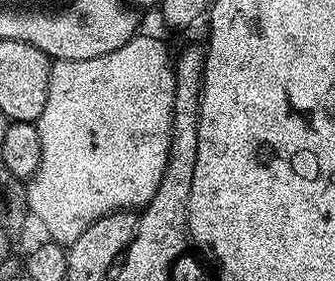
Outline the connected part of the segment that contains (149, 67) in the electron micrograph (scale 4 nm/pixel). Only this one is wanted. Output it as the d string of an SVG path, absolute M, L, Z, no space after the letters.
M136 35L132 37L129 43L125 43L125 47L117 47L117 51L109 51L109 55L97 55L97 59L81 59L80 61L55 61L51 67L49 75L49 95L45 99L45 111L41 111L38 121L34 122L37 127L37 135L41 135L41 163L39 170L36 171L33 179L26 182L27 186L27 207L32 218L35 217L43 224L43 229L50 240L64 247L70 247L77 239L81 239L81 231L85 231L97 219L101 219L110 213L116 213L119 209L128 211L142 210L143 206L149 203L149 199L153 199L153 195L157 191L157 187L161 187L161 177L165 175L165 163L169 159L169 143L171 142L171 124L173 123L173 95L175 94L175 66L173 64L172 54L167 54L167 49L155 37L143 37L144 35Z

